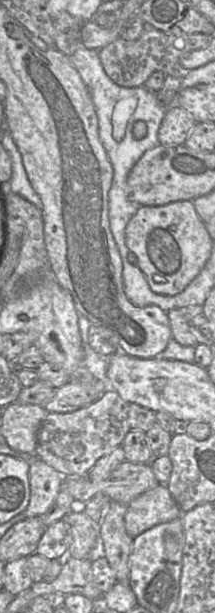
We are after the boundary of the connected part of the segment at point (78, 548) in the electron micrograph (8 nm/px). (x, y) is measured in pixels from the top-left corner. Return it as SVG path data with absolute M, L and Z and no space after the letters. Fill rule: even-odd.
M69 512L62 520L68 522L72 530L72 542L69 553L76 559L88 559L100 537L100 524L92 520L85 512Z

